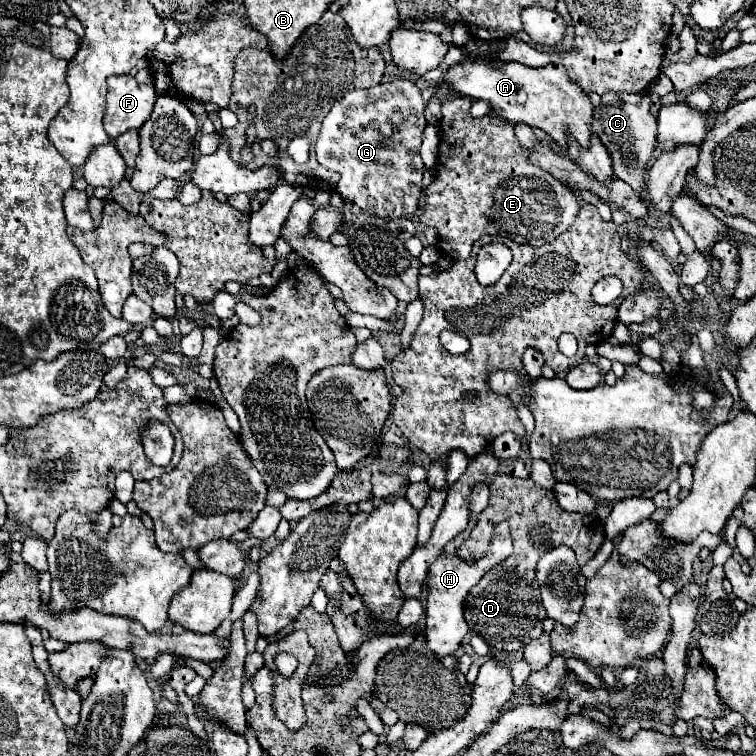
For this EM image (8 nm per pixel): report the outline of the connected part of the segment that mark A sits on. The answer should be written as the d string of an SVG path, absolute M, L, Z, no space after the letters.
M464 61L454 67L450 67L444 75L444 81L454 89L460 91L462 95L470 99L484 99L492 105L492 113L498 115L500 119L506 119L510 123L526 123L530 127L538 127L544 133L548 133L560 149L568 149L568 137L572 135L582 147L590 147L590 137L594 135L592 131L592 115L594 107L590 103L590 97L568 79L566 69L560 65L544 67L544 69L532 69L524 67L520 63L492 63L492 61Z

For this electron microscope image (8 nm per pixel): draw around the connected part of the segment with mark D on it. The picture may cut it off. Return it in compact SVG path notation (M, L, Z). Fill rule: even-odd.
M498 475L490 483L490 503L502 507L512 531L513 552L508 561L486 571L482 579L470 589L464 603L464 619L472 633L480 635L494 651L516 651L542 635L542 621L546 619L540 603L538 583L534 579L538 559L552 547L566 545L576 553L580 565L588 563L604 543L604 527L596 515L568 513L560 509L550 489L536 485L530 477L516 479Z

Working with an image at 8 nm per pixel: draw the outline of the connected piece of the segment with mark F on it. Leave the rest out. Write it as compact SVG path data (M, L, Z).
M132 75L108 77L104 129L110 139L120 137L130 129L140 129L152 113L156 91L152 85L140 85Z

